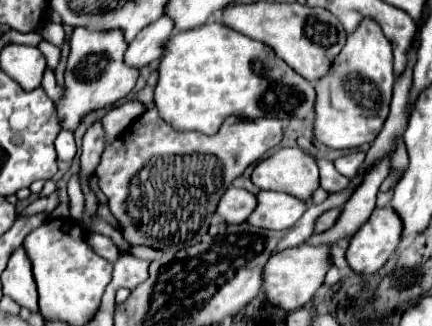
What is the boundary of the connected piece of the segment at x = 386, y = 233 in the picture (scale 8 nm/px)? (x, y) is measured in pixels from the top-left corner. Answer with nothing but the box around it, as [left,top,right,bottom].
[346,209,400,275]

